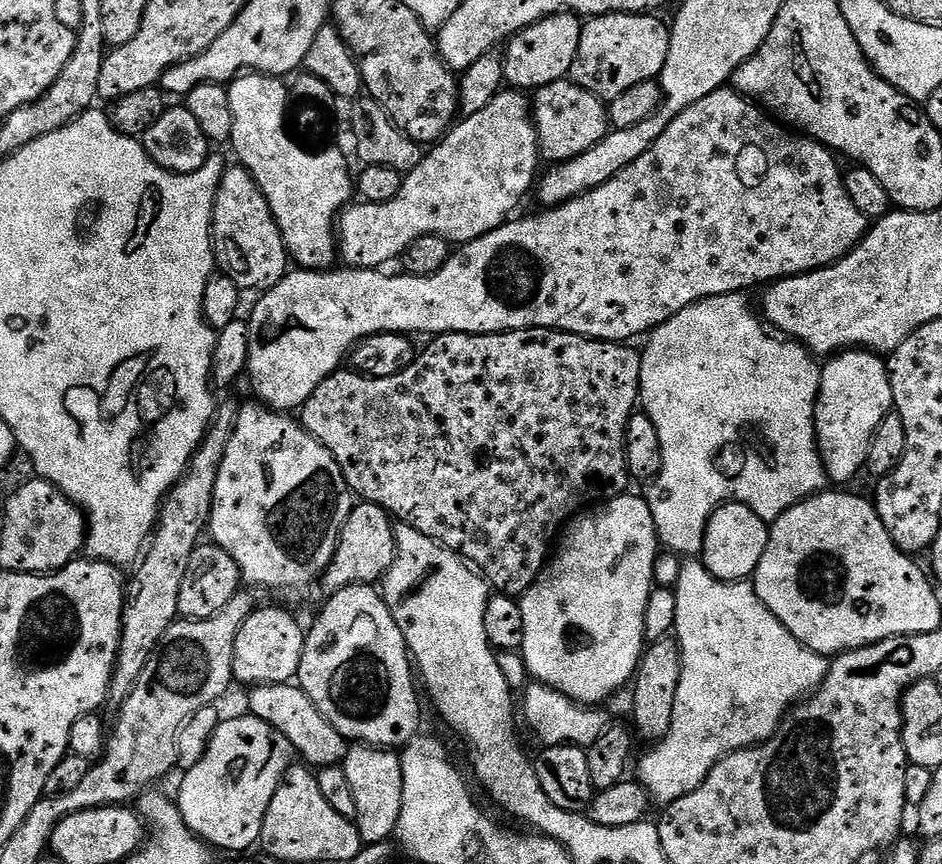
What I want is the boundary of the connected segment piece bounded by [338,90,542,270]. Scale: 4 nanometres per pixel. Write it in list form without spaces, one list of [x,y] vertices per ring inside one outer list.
[[[501,90],[497,92],[496,97],[482,110],[465,115],[463,117],[464,121],[461,119],[443,140],[439,141],[431,150],[423,153],[420,165],[404,176],[402,190],[398,190],[398,194],[394,198],[390,198],[390,202],[382,202],[381,204],[365,204],[363,202],[349,203],[348,207],[345,208],[338,217],[339,259],[341,261],[344,260],[343,263],[349,268],[375,268],[380,270],[388,266],[384,264],[390,263],[395,256],[396,259],[403,257],[405,250],[410,246],[410,242],[423,236],[441,236],[443,240],[447,240],[453,245],[459,246],[461,244],[469,244],[472,240],[482,238],[482,234],[490,234],[490,230],[502,227],[509,217],[515,213],[512,211],[519,206],[520,199],[522,199],[531,188],[533,191],[534,185],[538,180],[536,163],[541,163],[542,160],[540,143],[536,140],[536,126],[532,123],[530,100],[529,97],[526,98],[524,96],[527,95],[520,90]]]

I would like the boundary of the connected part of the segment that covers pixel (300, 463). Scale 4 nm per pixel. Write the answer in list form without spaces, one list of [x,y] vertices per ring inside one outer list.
[[[259,402],[251,403],[239,405],[234,432],[230,434],[230,442],[226,442],[222,466],[218,466],[212,517],[208,520],[211,539],[234,558],[241,581],[249,589],[304,592],[331,566],[340,531],[354,507],[354,493],[330,450],[315,440],[295,415],[277,412]]]

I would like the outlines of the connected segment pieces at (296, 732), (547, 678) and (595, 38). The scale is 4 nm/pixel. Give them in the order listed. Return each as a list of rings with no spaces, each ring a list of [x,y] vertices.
[[[299,683],[258,684],[251,689],[248,696],[247,711],[257,716],[262,722],[274,726],[278,734],[282,734],[290,742],[293,753],[300,756],[305,765],[319,770],[335,764],[343,765],[344,757],[350,749],[349,741],[334,726],[330,726],[327,718],[320,713],[318,706],[306,695]]]
[[[632,495],[616,496],[613,500],[605,500],[589,507],[587,510],[577,512],[563,529],[562,535],[555,545],[554,555],[545,563],[544,568],[540,571],[539,578],[524,591],[523,596],[519,597],[522,622],[526,622],[522,655],[525,666],[528,668],[529,677],[533,681],[548,685],[554,691],[560,691],[579,705],[603,705],[603,700],[610,699],[624,683],[627,685],[635,677],[636,669],[640,666],[640,658],[643,656],[646,647],[644,619],[646,618],[646,602],[650,598],[654,587],[652,575],[654,574],[654,562],[658,555],[658,537],[647,499],[643,495]]]
[[[611,12],[605,16],[593,16],[582,24],[582,38],[578,38],[578,54],[572,63],[572,83],[601,98],[626,94],[630,86],[638,82],[656,80],[662,66],[666,66],[666,54],[670,54],[670,28],[656,14]]]

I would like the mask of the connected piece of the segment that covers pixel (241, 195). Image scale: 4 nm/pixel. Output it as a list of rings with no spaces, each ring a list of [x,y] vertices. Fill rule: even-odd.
[[[225,167],[224,177],[220,180],[212,207],[212,254],[216,257],[216,268],[223,275],[229,276],[240,289],[270,289],[290,271],[288,248],[284,244],[282,230],[270,210],[270,202],[266,202],[266,194],[262,194],[262,190],[245,168]]]

